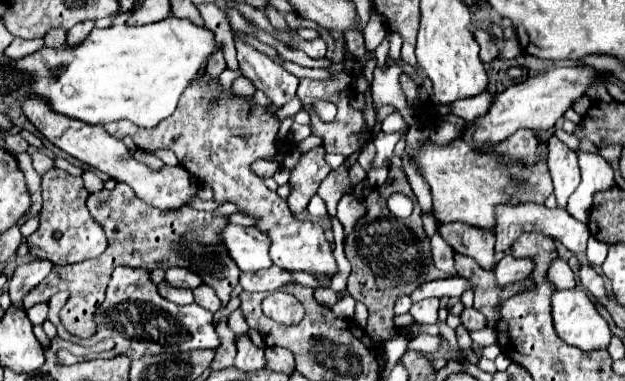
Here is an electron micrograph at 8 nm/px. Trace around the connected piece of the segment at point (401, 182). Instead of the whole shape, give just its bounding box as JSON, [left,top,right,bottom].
[345,170,441,344]

